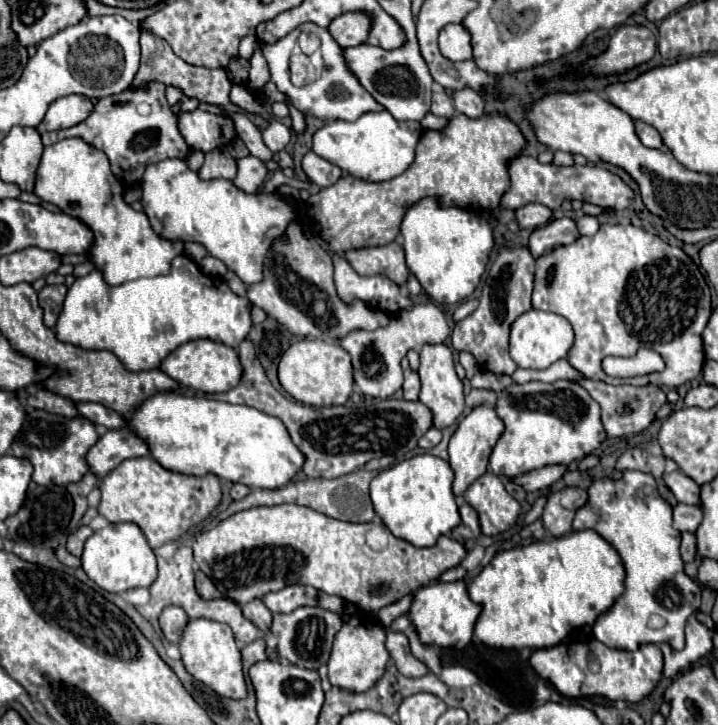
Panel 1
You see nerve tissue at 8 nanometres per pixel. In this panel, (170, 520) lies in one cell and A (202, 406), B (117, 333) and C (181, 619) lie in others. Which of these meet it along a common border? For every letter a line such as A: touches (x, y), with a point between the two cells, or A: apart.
A: touches (181, 472)
B: apart
C: apart

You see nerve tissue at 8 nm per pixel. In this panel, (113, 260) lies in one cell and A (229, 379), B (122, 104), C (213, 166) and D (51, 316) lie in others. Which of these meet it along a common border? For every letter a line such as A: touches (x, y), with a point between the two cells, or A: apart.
A: apart
B: touches (106, 158)
C: apart
D: apart

